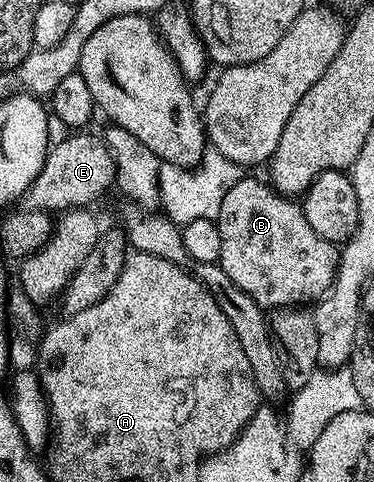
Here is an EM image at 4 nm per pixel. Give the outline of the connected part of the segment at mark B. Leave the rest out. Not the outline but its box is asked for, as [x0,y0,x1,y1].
[216,179,339,308]

